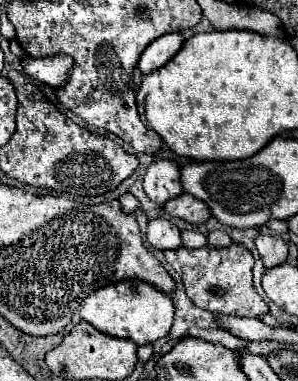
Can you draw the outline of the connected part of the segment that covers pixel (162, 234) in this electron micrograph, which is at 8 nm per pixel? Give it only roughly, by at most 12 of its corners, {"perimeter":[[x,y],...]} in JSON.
{"perimeter":[[169,219],[149,221],[147,241],[161,251],[183,245]]}

